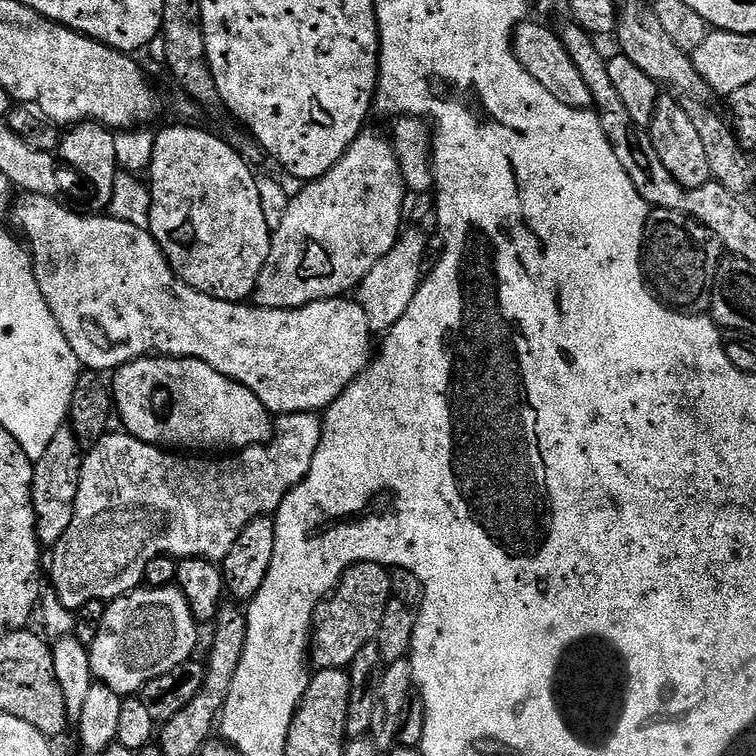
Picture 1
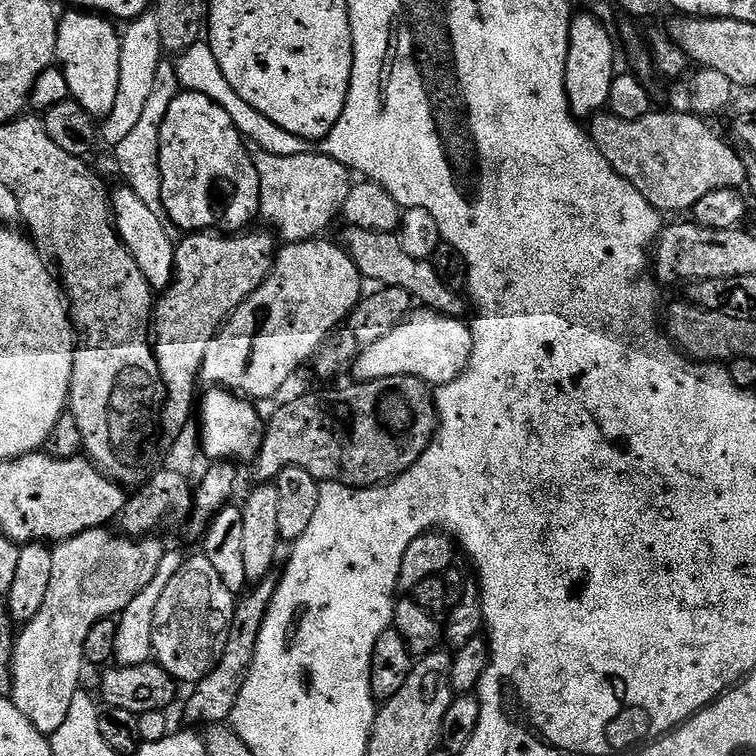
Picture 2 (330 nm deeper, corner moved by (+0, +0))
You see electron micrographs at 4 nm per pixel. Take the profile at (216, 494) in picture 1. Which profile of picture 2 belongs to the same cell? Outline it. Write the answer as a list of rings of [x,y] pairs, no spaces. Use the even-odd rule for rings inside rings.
[[[107,527],[91,528],[68,540],[61,540],[52,548],[52,569],[50,570],[50,590],[46,590],[46,602],[34,619],[23,625],[24,632],[15,637],[12,649],[12,678],[10,699],[14,707],[22,710],[26,718],[38,731],[51,734],[62,726],[74,694],[81,691],[80,675],[86,671],[84,643],[90,626],[99,620],[106,620],[121,613],[125,606],[138,594],[158,570],[159,560],[166,551],[156,538],[129,538],[117,534]]]

